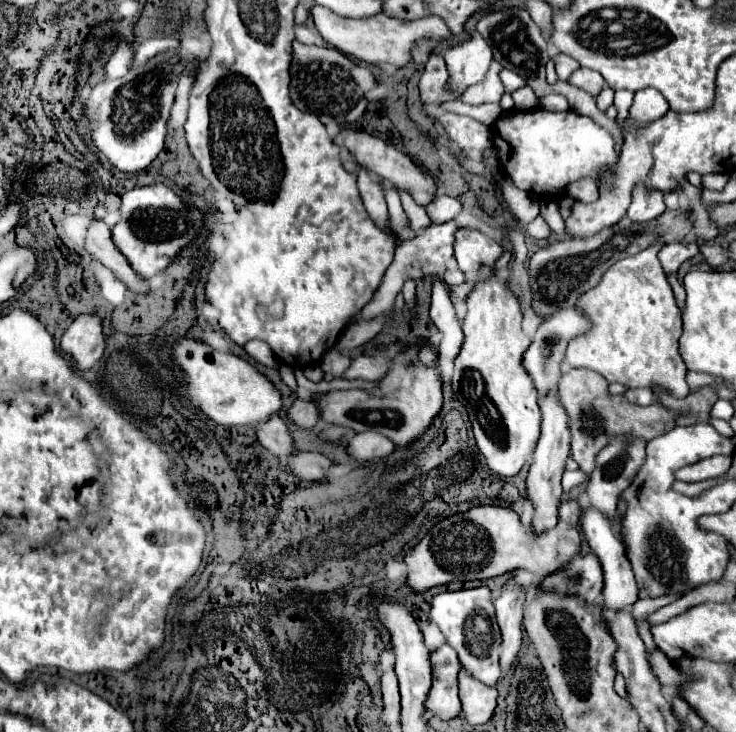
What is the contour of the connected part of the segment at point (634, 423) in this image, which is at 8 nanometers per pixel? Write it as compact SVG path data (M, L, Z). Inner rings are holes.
M570 369L562 375L558 385L558 401L566 409L568 427L570 427L570 457L580 465L578 469L584 471L588 477L594 471L596 455L612 441L612 437L640 437L650 441L658 435L668 433L674 427L674 413L666 411L655 401L646 407L636 407L622 395L608 393L608 381L590 369Z

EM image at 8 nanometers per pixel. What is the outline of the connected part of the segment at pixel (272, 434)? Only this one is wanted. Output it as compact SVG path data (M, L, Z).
M274 417L272 421L260 423L256 427L256 439L264 449L268 449L278 459L286 459L288 453L294 449L288 427L280 417Z

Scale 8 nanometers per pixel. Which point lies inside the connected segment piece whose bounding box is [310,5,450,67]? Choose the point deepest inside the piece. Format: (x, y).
(380, 39)

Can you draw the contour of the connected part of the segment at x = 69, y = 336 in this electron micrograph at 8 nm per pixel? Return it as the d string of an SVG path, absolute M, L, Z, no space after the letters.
M80 315L64 333L60 351L76 363L78 371L88 371L104 353L104 335L98 317Z

